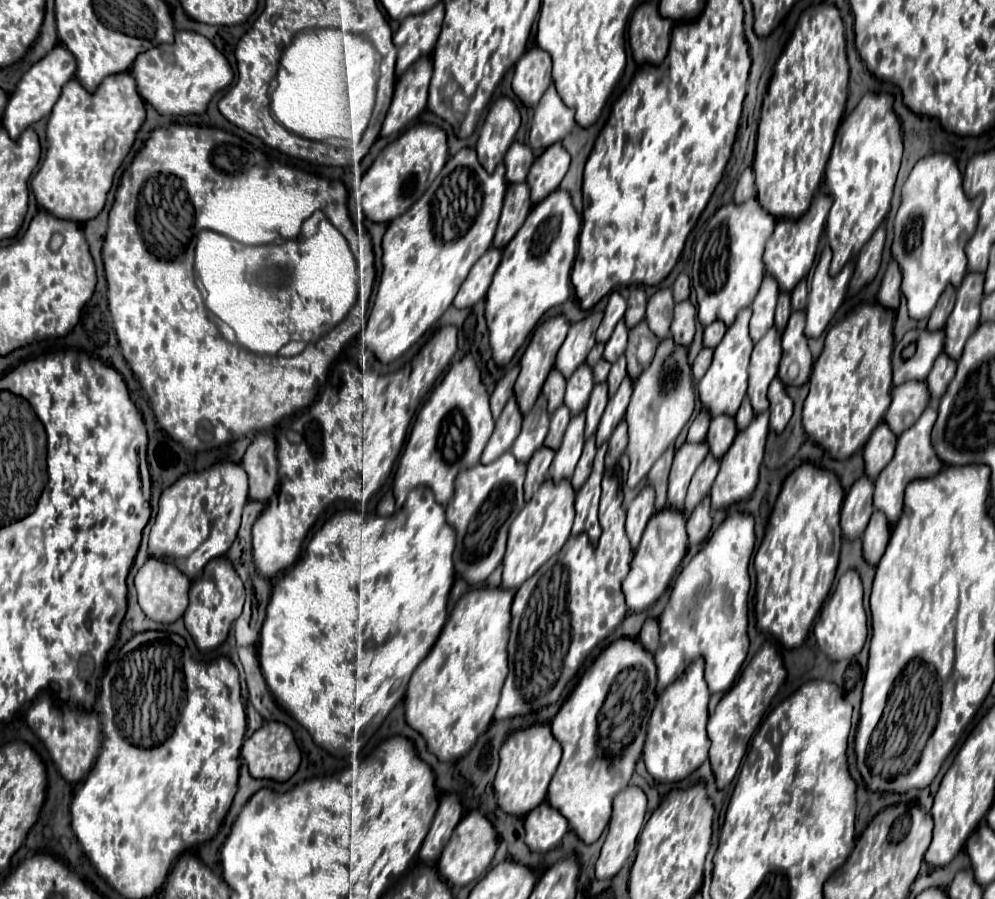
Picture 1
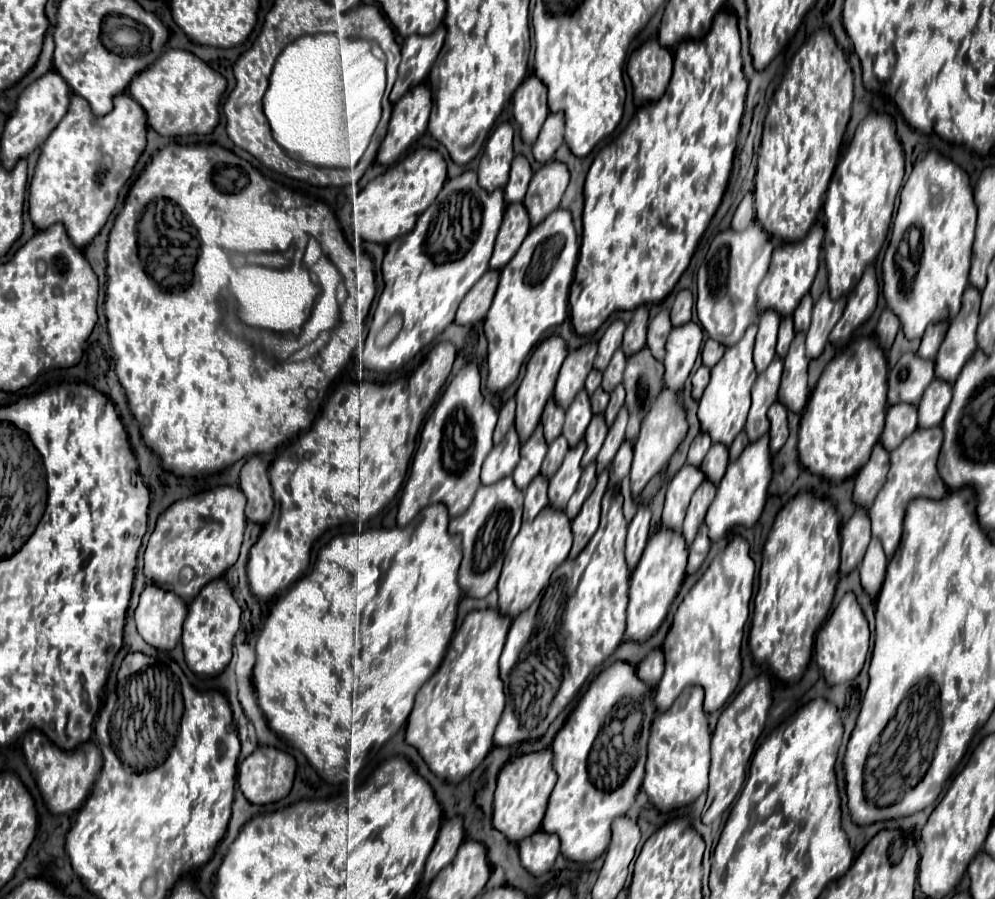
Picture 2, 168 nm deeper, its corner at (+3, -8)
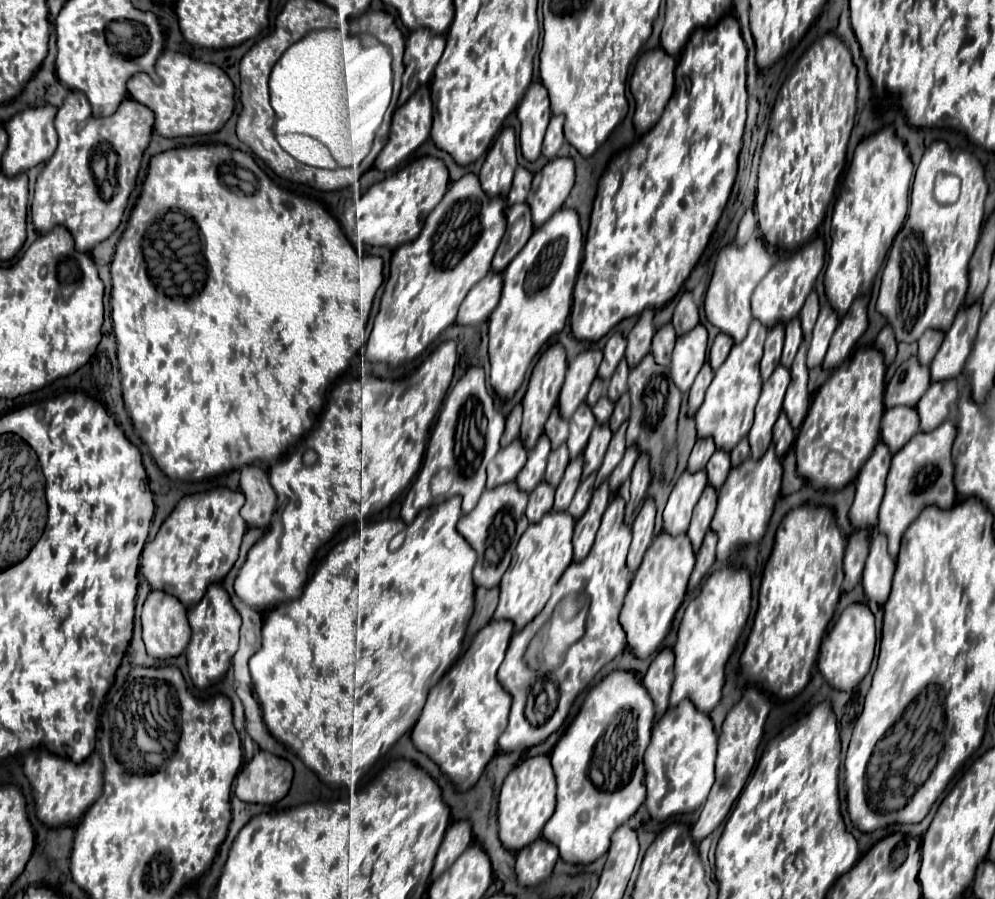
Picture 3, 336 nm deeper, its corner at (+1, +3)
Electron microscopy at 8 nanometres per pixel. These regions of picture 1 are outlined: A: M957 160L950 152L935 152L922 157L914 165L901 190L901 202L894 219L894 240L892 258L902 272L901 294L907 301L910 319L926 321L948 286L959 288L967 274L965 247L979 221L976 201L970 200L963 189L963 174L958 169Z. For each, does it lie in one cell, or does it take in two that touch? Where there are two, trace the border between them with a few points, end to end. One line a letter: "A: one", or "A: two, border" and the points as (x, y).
A: one

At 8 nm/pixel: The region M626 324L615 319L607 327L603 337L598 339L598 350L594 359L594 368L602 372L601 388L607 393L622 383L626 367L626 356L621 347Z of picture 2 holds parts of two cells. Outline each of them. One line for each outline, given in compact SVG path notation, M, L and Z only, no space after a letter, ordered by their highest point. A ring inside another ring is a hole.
M615 319L607 327L603 337L598 339L598 350L594 359L594 368L600 369L601 372L606 370L607 365L611 361L611 356L615 350L619 350L623 340L623 334L626 324L621 319Z
M622 349L615 350L614 354L611 356L611 361L607 365L606 370L602 372L602 383L601 388L607 393L613 391L615 386L622 383L624 376L624 370L626 367L626 356L624 355Z

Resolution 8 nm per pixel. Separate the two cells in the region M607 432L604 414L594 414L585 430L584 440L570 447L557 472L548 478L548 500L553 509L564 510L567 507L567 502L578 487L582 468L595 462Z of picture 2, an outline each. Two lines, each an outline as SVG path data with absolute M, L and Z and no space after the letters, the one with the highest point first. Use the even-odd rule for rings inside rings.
M594 414L587 429L585 430L586 451L582 458L582 468L588 463L595 462L601 446L607 436L608 426L604 414Z
M585 440L570 447L557 472L548 478L548 500L553 509L564 510L575 493L582 474L582 458L585 451Z

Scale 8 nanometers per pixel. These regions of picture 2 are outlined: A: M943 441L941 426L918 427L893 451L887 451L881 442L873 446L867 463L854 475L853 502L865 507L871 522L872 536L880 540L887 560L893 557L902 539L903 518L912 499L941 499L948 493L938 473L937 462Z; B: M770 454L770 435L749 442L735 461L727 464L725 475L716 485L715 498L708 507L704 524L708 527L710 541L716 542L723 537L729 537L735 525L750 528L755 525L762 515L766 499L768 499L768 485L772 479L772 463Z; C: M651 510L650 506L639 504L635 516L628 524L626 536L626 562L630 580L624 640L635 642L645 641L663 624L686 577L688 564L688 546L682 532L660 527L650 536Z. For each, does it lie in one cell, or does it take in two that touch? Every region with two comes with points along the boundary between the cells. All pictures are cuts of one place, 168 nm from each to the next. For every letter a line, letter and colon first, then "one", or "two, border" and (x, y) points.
A: two, border (890, 452), (889, 468), (885, 480), (868, 510)
B: one
C: two, border (650, 536), (646, 540), (641, 556), (631, 572)

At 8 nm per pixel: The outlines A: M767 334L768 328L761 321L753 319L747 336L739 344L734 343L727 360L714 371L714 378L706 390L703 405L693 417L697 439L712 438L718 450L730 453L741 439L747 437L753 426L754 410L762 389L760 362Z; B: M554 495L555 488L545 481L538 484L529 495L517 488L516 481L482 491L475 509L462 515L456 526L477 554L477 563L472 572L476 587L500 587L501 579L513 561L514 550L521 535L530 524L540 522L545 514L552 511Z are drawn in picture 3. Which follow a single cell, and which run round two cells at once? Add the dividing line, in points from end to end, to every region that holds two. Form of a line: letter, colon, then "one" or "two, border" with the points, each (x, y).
A: one
B: two, border (528, 495), (524, 513), (530, 523)

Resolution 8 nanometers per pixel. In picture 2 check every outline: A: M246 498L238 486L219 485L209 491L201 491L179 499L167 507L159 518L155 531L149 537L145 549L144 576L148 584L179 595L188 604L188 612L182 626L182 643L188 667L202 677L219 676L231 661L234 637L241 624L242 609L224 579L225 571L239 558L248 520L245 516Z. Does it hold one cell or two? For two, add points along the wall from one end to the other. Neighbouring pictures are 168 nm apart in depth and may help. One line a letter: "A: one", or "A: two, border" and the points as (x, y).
A: two, border (223, 576), (219, 575), (211, 579), (187, 603)

